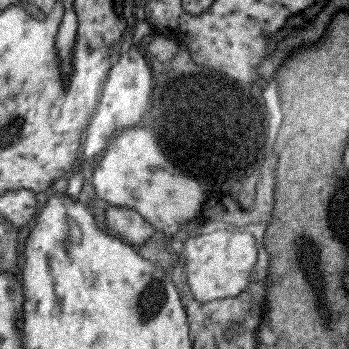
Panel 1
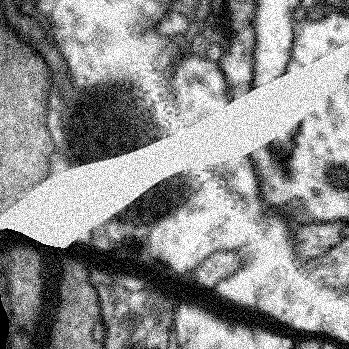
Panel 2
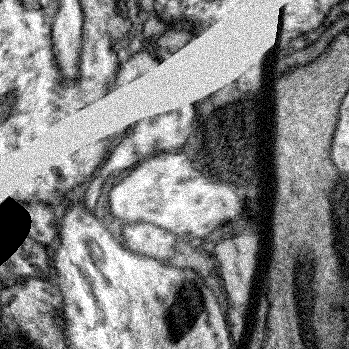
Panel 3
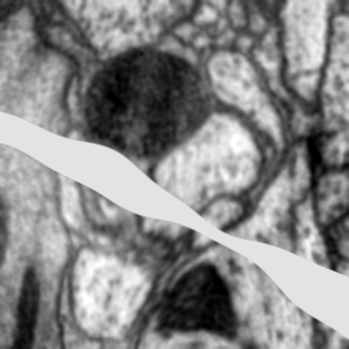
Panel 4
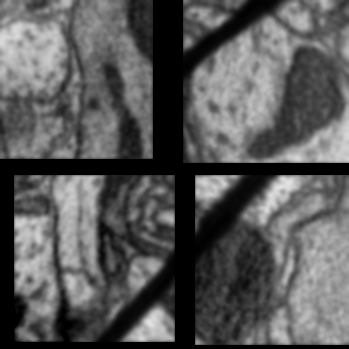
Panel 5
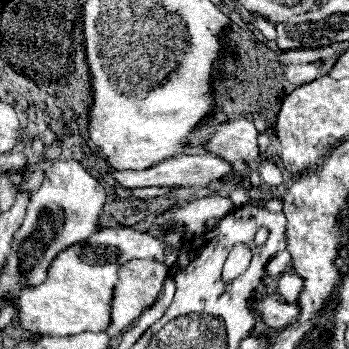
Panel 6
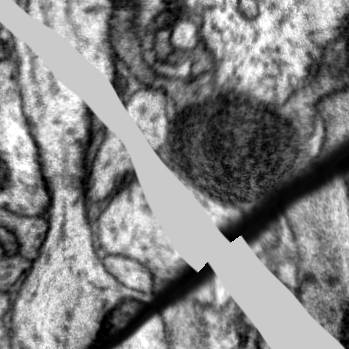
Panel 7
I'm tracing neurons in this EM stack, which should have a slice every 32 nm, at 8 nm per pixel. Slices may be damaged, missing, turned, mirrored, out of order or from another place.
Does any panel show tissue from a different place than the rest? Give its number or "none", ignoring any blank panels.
6

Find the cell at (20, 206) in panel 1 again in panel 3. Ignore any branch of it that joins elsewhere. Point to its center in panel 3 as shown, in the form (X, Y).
(37, 222)

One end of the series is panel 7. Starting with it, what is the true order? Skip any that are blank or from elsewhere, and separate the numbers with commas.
7, 5, 4, 2, 3, 1

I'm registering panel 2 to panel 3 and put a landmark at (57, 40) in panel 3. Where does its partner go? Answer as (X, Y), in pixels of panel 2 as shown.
(283, 49)

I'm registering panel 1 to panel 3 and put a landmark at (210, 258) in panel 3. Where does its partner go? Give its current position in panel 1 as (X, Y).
(178, 258)

